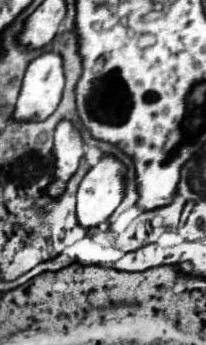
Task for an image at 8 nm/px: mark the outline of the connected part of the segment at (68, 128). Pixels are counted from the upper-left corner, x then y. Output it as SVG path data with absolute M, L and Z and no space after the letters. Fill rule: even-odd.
M63 119L55 129L55 181L49 185L47 193L51 197L57 197L65 189L65 181L77 171L79 161L83 157L83 139L81 133L75 129L75 125L69 119Z

